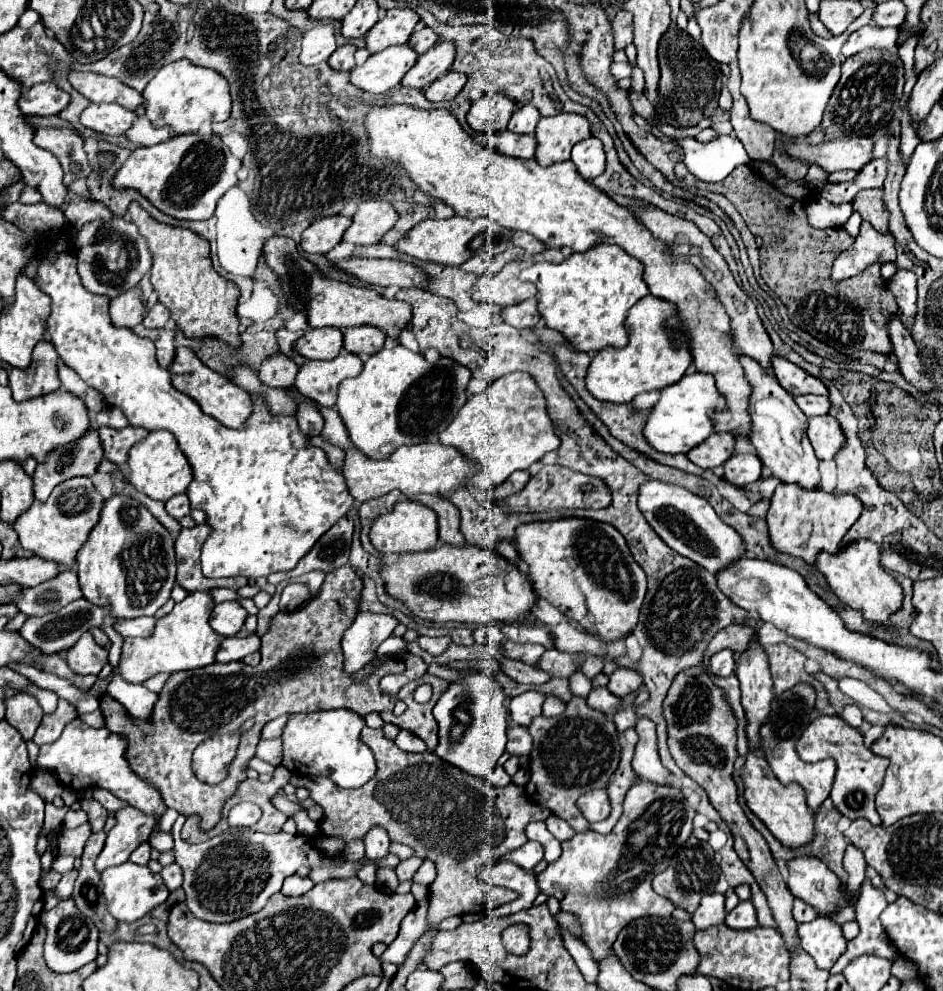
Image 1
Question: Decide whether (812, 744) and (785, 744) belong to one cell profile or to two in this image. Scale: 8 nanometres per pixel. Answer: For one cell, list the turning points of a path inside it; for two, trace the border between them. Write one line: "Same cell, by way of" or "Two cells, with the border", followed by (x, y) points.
Two cells, with the border (814, 719), (801, 733), (795, 745), (795, 751), (807, 763), (814, 763), (828, 758), (835, 760), (836, 775), (830, 797)

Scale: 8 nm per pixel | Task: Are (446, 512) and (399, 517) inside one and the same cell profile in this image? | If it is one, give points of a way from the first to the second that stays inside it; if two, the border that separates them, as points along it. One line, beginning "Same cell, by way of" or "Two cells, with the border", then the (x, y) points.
Two cells, with the border (408, 497), (410, 500), (422, 503), (424, 506), (430, 507), (436, 513), (436, 526), (439, 545)

